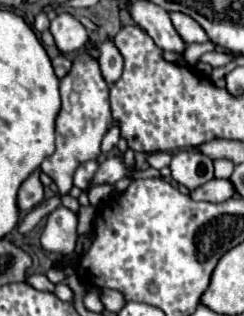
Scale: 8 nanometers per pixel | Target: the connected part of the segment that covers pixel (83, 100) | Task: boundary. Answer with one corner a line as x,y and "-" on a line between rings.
78,56
68,76
60,80
62,106
56,116
56,152
44,160
44,174
48,174
58,186
60,194
68,194
72,188
74,170
88,160
98,158
100,142
112,124
112,110
108,100
108,84
104,82
98,62
90,56

